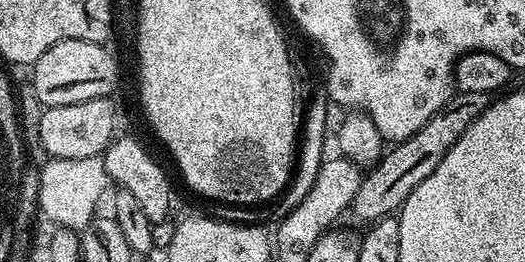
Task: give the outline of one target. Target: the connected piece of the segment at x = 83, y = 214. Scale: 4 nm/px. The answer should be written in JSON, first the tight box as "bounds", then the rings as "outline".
{"bounds":[38,156,109,231],"outline":[[[102,156],[89,158],[47,159],[39,175],[38,212],[52,221],[52,226],[81,231],[97,215],[95,209],[109,186]]]}

